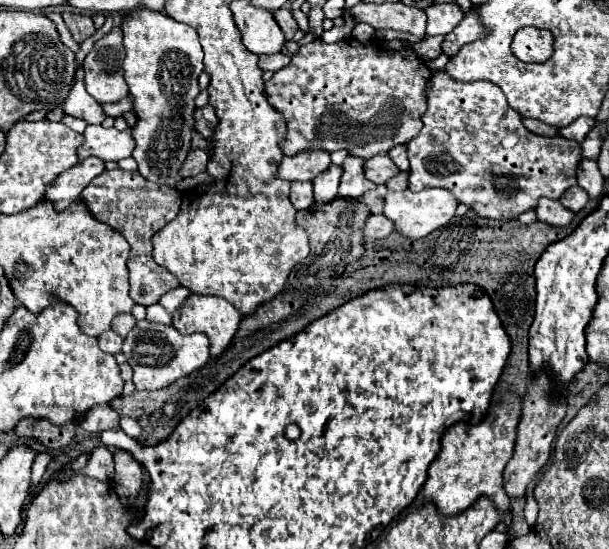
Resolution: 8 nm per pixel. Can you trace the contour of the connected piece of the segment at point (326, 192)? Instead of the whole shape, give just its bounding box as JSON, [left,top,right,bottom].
[314,165,342,205]

